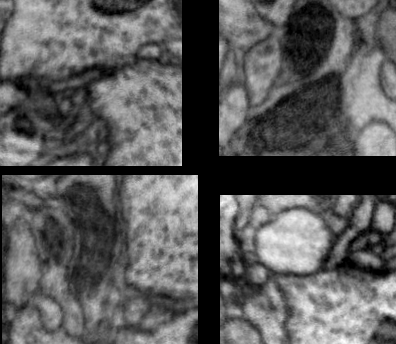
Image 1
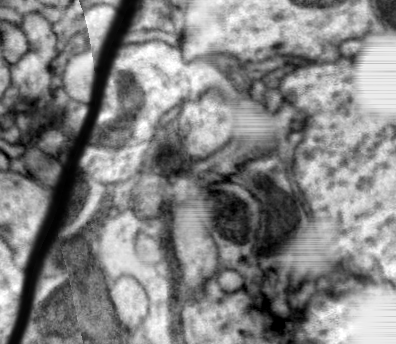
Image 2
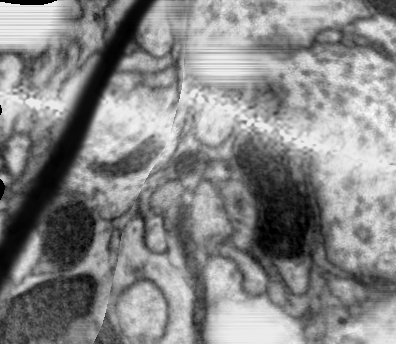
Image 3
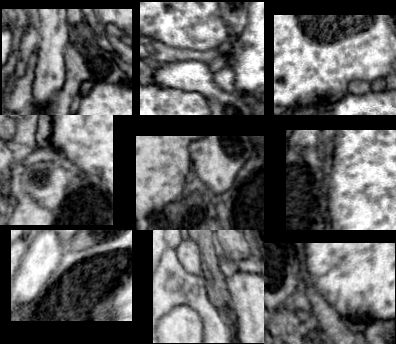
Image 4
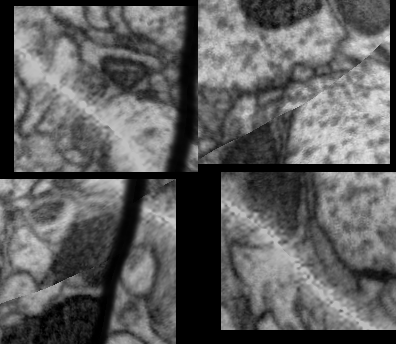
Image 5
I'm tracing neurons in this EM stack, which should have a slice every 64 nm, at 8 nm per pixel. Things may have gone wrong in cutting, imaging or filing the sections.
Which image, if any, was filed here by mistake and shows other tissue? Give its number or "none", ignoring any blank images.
none

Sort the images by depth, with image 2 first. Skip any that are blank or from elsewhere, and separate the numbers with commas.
2, 1, 3, 4, 5

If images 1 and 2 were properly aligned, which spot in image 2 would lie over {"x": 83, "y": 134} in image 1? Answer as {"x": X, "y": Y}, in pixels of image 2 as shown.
{"x": 271, "y": 115}

